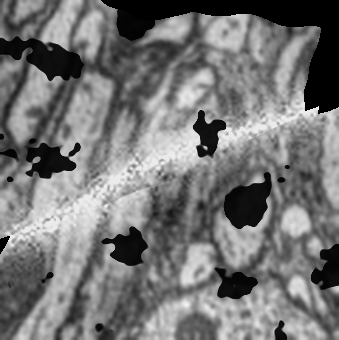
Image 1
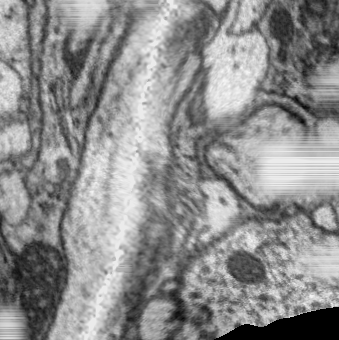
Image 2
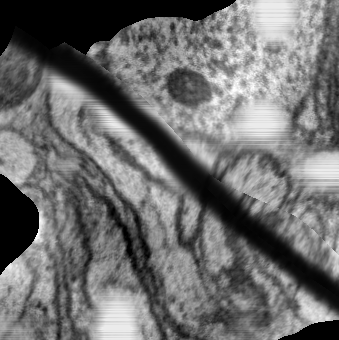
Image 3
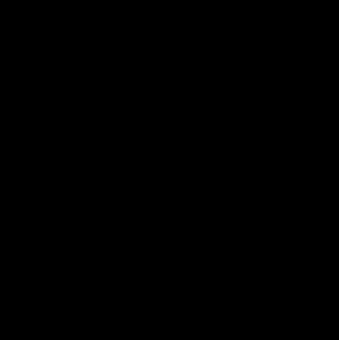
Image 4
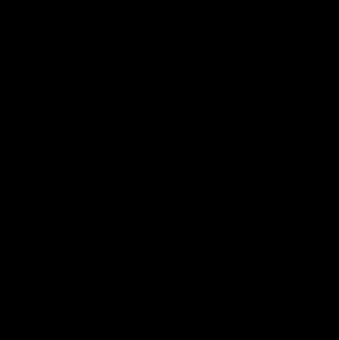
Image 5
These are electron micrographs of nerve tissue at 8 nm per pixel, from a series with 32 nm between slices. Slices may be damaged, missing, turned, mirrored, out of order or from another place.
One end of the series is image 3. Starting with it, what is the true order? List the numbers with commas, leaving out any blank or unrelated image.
3, 1, 2

